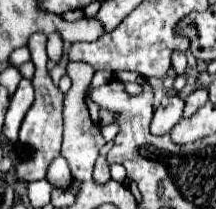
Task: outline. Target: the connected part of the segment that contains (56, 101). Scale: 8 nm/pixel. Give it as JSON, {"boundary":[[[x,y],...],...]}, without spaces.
{"boundary":[[[41,33],[31,35],[29,39],[29,51],[31,51],[31,61],[35,63],[35,77],[33,77],[33,87],[35,87],[35,103],[29,109],[29,113],[23,119],[23,127],[19,131],[19,145],[17,145],[17,179],[21,181],[37,181],[45,179],[47,169],[55,157],[61,153],[61,135],[63,135],[63,99],[65,95],[59,91],[59,87],[51,81],[47,64],[49,61],[47,51],[47,37]]]}

